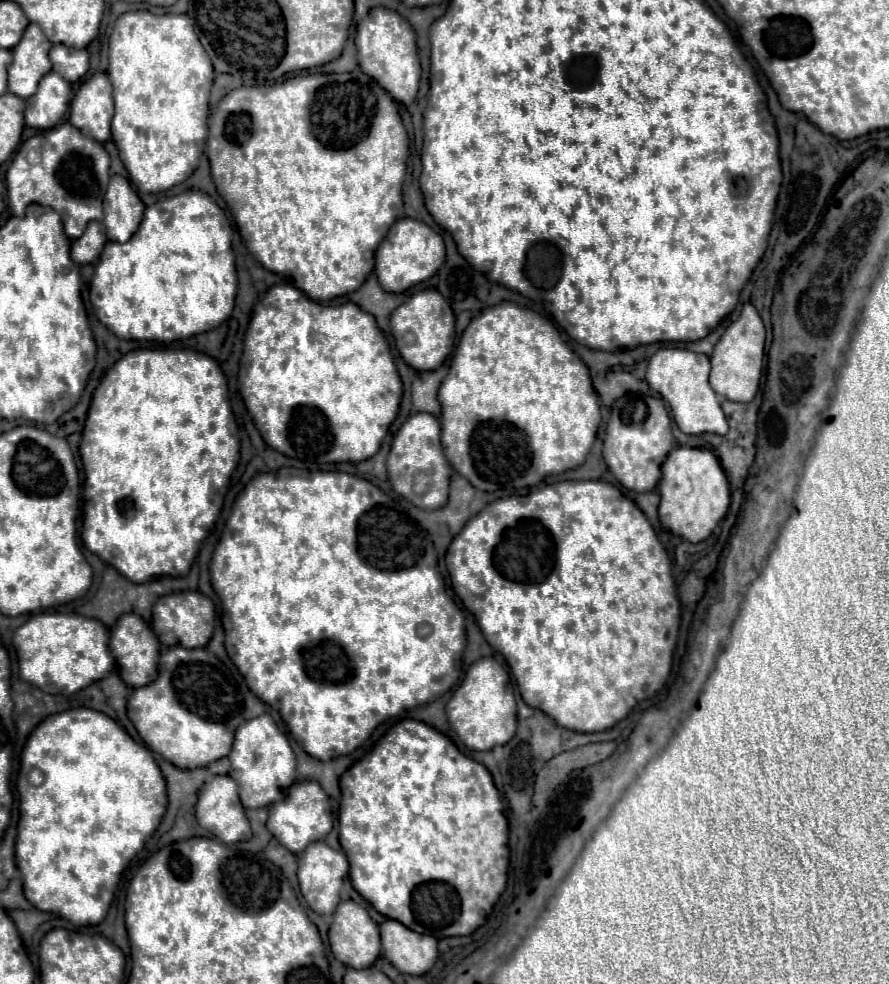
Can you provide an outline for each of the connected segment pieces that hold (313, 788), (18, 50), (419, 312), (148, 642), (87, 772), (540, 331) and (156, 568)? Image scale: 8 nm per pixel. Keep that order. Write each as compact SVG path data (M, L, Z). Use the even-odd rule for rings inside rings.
M296 782L288 790L288 798L270 806L268 830L272 836L290 852L300 854L310 842L322 840L332 830L332 814L330 814L330 798L320 788L318 782Z
M30 24L20 44L12 50L14 62L8 68L8 90L20 98L30 98L44 74L52 70L48 60L50 42L38 24Z
M422 290L406 304L398 306L390 318L396 346L406 364L416 370L436 370L452 352L454 344L454 312L438 290Z
M124 614L118 618L112 638L110 638L110 652L116 658L120 666L120 676L122 680L132 686L146 686L148 682L154 682L158 678L158 656L160 656L160 642L152 634L150 626L138 616L138 614Z
M66 710L42 720L28 736L16 788L20 792L16 866L24 876L26 898L38 910L54 912L76 926L100 924L112 904L122 870L160 826L168 806L166 780L150 748L138 744L104 712Z
M500 302L472 318L440 386L440 404L444 454L460 476L484 492L534 486L546 476L578 468L584 464L602 420L586 364L568 348L548 318L514 302Z
M146 348L146 350L128 352L108 370L108 374L102 378L100 386L94 390L88 418L86 418L84 432L82 432L82 442L80 442L80 454L82 454L82 462L84 462L84 472L86 472L82 540L90 552L98 554L104 562L112 564L130 582L140 584L154 576L186 576L200 550L202 540L208 536L210 528L214 526L214 522L220 514L222 502L224 502L224 494L230 487L231 476L238 464L238 452L240 452L238 426L232 416L227 392L226 376L222 374L222 370L214 358L194 352L194 350L170 350L170 348L166 348L166 350Z

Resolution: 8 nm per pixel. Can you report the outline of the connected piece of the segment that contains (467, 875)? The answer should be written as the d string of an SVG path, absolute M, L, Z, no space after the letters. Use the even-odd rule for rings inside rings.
M402 720L398 722L380 742L378 746L360 762L356 762L350 770L346 770L340 778L340 788L342 788L342 800L340 800L340 844L342 850L348 856L350 862L350 880L354 890L368 900L380 914L386 918L398 920L410 930L416 930L418 934L428 934L438 938L438 928L440 928L440 938L446 936L466 936L472 934L478 926L484 924L486 916L492 912L492 906L500 898L500 894L506 888L506 874L508 874L508 848L506 848L506 858L504 858L504 846L508 844L508 820L504 816L504 804L502 798L494 786L492 774L486 770L484 764L468 758L462 754L454 742L434 730L432 726L420 722L420 720Z

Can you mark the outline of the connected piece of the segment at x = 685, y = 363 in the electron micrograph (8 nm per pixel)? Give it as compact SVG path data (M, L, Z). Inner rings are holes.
M662 348L648 362L646 382L650 390L658 392L670 404L674 420L684 434L728 434L728 422L720 408L716 392L708 384L708 374L710 358L706 354L696 354L686 348Z

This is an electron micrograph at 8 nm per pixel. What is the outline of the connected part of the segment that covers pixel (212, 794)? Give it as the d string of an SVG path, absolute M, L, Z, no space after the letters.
M214 776L210 782L206 782L200 788L198 804L196 804L196 820L202 828L206 828L210 834L214 834L224 844L236 844L236 842L252 838L250 822L238 798L238 786L230 776Z

